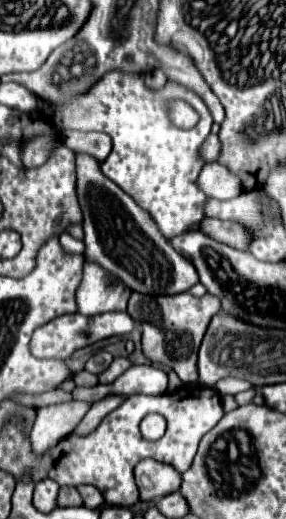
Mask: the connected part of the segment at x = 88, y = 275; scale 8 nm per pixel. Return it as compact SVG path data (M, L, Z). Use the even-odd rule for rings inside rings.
M94 261L84 263L84 277L76 291L78 313L100 315L108 311L126 311L128 295L132 293L120 279L116 285L106 285L106 277L112 273L94 265Z

